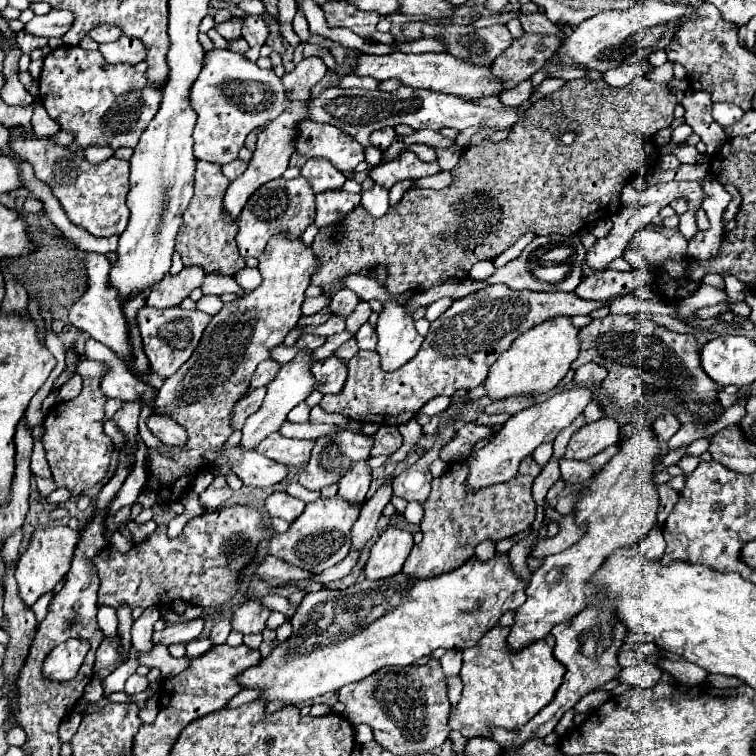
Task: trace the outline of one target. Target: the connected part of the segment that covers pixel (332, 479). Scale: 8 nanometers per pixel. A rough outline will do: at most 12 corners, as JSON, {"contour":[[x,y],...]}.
{"contour":[[342,430],[318,438],[298,482],[308,490],[340,482],[370,458],[372,436]]}

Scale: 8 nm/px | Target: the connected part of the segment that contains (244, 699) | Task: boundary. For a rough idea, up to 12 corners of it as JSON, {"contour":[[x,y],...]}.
{"contour":[[258,688],[243,689],[226,705],[237,708],[260,695]]}

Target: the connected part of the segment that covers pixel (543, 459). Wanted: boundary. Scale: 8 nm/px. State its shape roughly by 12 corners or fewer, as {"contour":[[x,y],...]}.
{"contour":[[553,443],[541,444],[533,452],[534,461],[544,467],[553,454]]}

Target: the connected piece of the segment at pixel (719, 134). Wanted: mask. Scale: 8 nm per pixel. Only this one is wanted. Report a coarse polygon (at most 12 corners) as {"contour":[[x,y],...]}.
{"contour":[[690,90],[682,98],[686,124],[700,134],[713,155],[726,140],[712,118],[708,92]]}

